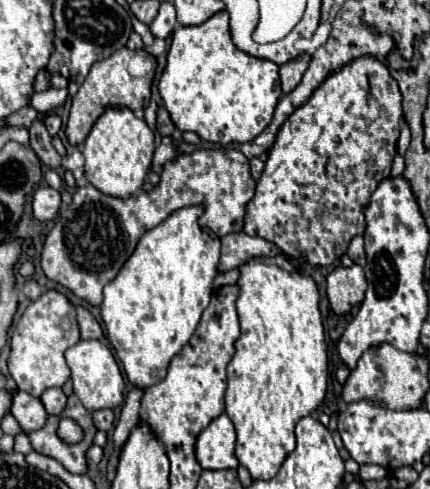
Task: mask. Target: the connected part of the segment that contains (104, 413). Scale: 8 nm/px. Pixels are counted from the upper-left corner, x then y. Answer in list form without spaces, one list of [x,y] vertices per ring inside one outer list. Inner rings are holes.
[[[100,409],[100,411],[94,411],[94,425],[100,429],[100,431],[110,431],[112,425],[114,425],[114,413],[110,409]]]

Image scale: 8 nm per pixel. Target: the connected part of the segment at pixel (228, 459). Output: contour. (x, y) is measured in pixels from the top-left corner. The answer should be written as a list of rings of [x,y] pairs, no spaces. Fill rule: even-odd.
[[[228,415],[216,417],[196,439],[194,451],[202,469],[236,469],[234,457],[236,431]]]

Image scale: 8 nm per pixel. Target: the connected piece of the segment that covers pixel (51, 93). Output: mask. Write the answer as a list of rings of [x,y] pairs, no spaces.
[[[50,88],[43,92],[35,92],[31,97],[31,106],[39,113],[52,112],[56,107],[62,105],[68,96],[67,88]]]

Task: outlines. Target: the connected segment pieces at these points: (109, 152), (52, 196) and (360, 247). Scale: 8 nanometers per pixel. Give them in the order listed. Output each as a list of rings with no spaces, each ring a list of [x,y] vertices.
[[[108,107],[88,133],[82,153],[88,181],[102,193],[124,199],[136,193],[144,183],[154,155],[154,133],[144,119],[138,119],[128,107]]]
[[[40,187],[34,193],[32,209],[34,209],[34,217],[40,221],[52,221],[58,215],[60,205],[62,205],[60,193],[52,187]]]
[[[356,235],[350,245],[348,245],[348,257],[358,263],[358,265],[364,265],[366,263],[366,253],[364,253],[364,239],[360,235]]]

